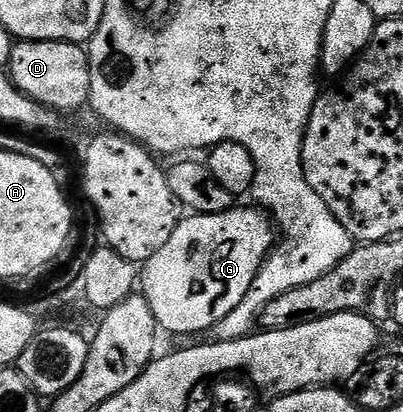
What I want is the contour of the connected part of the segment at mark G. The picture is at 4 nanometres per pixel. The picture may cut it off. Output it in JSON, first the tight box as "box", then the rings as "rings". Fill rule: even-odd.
{"box":[156,205,276,335],"rings":[[[235,205],[224,213],[215,215],[191,214],[190,219],[183,218],[178,224],[176,233],[168,237],[164,249],[160,249],[156,260],[158,266],[158,303],[156,299],[156,314],[158,326],[163,332],[171,331],[174,335],[194,335],[197,331],[209,332],[211,327],[240,301],[244,301],[244,293],[258,276],[262,263],[270,256],[276,242],[276,231],[272,226],[269,214],[263,213],[257,206],[241,207]]]}

